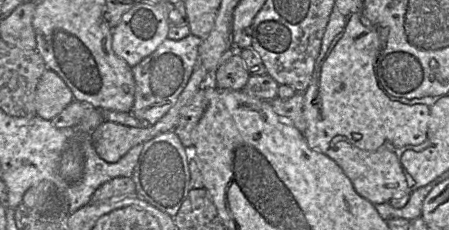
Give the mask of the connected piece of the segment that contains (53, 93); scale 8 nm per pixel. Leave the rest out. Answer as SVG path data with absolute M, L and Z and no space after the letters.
M46 69L36 87L36 113L51 121L74 99L65 82L52 70Z

